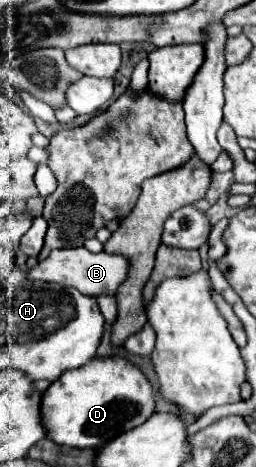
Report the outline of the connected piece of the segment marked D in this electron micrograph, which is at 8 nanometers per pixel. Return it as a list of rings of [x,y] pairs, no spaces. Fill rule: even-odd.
[[[100,357],[80,369],[62,373],[44,393],[42,413],[50,439],[72,447],[102,447],[112,437],[142,425],[156,411],[148,377],[124,357]]]

